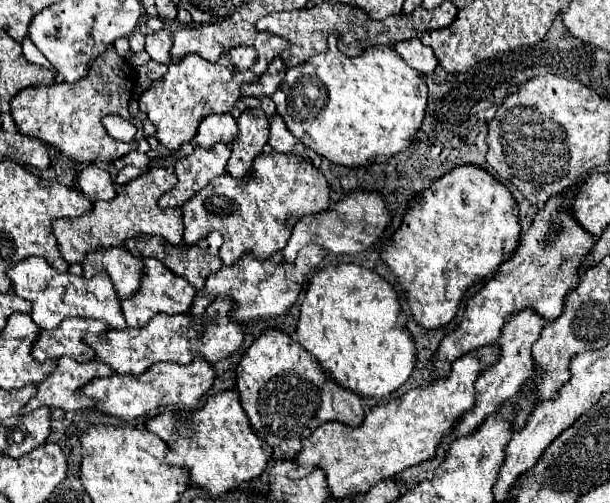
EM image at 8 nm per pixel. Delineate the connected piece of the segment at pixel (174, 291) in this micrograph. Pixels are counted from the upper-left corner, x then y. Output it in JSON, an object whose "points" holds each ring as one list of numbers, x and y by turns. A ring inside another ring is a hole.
{"points":[[145,258,143,264,145,264,145,276,143,276,141,288,131,298,127,298,127,300,121,302,123,316,125,316,129,328,141,328,141,326,145,326,159,312,165,312,165,314,183,314,183,312,187,312,191,308,191,302,195,298,195,288,187,280,183,280,181,276,173,274,159,260]]}

